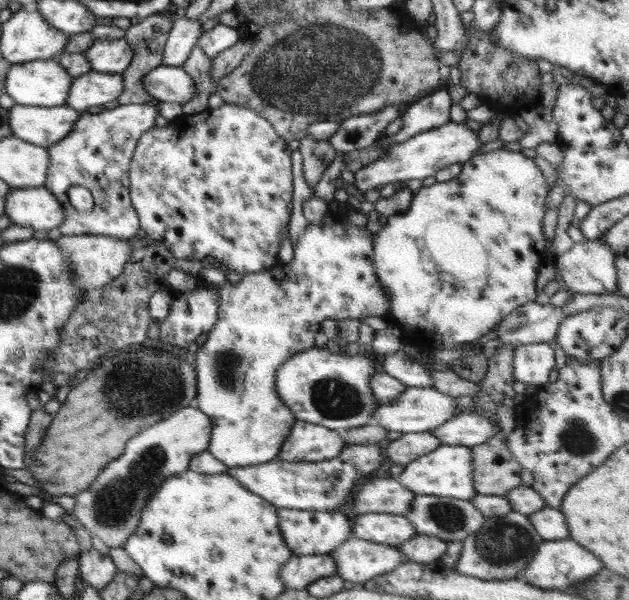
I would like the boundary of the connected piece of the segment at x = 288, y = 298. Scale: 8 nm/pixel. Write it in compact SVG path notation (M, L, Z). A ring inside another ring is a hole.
M343 213L336 217L336 222L333 226L325 225L308 225L305 224L301 232L299 241L294 246L294 257L289 263L278 264L271 267L270 272L262 271L261 273L246 273L238 283L229 283L227 280L218 286L220 298L219 312L217 322L214 328L210 330L206 342L199 346L197 351L195 366L196 376L196 401L194 405L199 407L209 418L211 418L211 438L207 452L212 454L217 460L226 464L228 468L239 467L243 468L251 465L258 465L264 462L269 462L278 456L279 449L289 436L291 427L295 424L296 418L293 412L287 408L287 405L280 399L280 395L276 390L276 377L278 370L283 366L286 360L293 357L294 354L300 353L302 350L307 350L315 347L315 335L322 330L320 322L323 320L342 321L343 319L360 319L367 316L387 317L387 312L390 312L390 302L384 288L378 281L374 262L373 262L373 240L375 240L374 232L369 232L366 227L357 227L347 223L346 218L349 213Z

